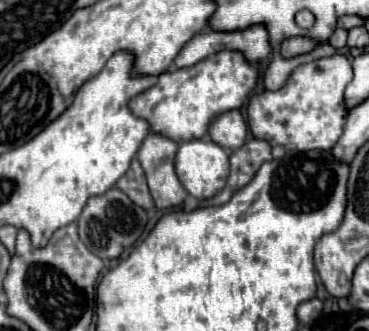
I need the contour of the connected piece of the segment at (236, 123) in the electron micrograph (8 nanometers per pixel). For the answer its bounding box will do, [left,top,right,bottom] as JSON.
[208,110,248,150]

